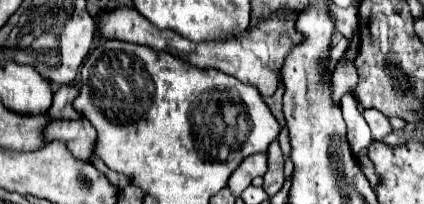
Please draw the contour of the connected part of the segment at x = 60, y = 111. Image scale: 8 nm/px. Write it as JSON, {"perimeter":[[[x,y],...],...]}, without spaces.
{"perimeter":[[[61,86],[53,94],[53,104],[47,112],[49,118],[53,118],[53,120],[77,120],[79,114],[73,110],[73,100],[77,94],[79,92],[75,86]]]}

